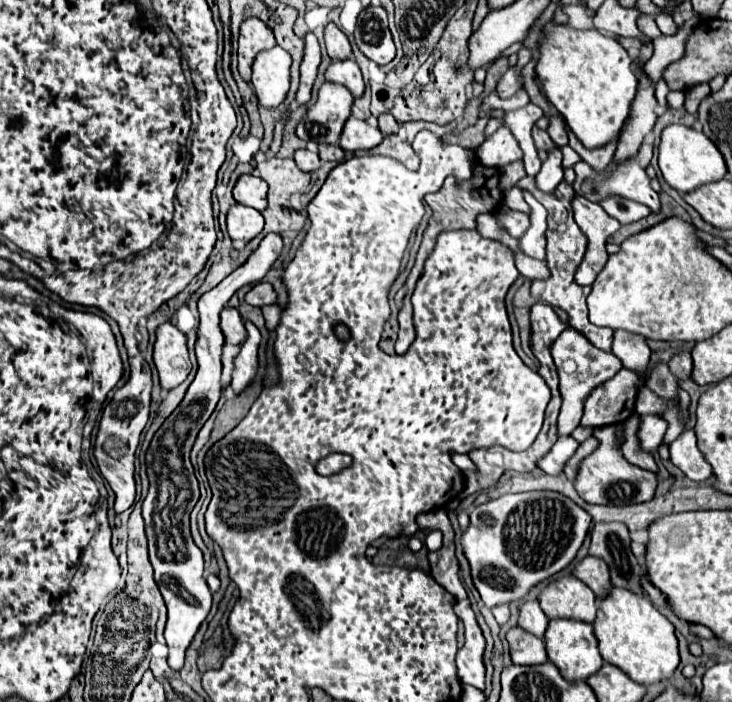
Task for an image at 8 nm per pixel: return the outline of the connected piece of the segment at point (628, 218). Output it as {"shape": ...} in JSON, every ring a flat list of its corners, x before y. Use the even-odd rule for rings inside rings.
{"shape":[[602,198,602,202,598,202,608,216,616,218,620,224,630,224,634,220,640,220,644,216,648,216,650,212,646,210,646,206,642,206,640,202,630,202,628,198]]}

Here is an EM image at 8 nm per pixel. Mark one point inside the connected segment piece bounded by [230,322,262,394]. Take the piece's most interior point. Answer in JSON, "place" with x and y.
{"place":[246,362]}

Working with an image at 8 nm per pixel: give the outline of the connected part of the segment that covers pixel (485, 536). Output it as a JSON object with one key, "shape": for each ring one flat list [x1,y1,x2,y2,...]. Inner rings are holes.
{"shape":[[558,492,506,494,472,508,470,526,462,534,462,546,482,602,494,608,522,600,536,584,564,570,574,560,588,528,590,516,586,510]]}

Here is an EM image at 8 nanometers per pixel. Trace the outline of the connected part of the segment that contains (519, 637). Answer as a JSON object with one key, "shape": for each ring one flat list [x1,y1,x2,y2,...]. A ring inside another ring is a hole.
{"shape":[[512,628,508,632,508,644,510,644,510,656,514,664,546,664,548,656,546,656,546,646,544,640,532,636,530,632,522,630,522,628]]}

